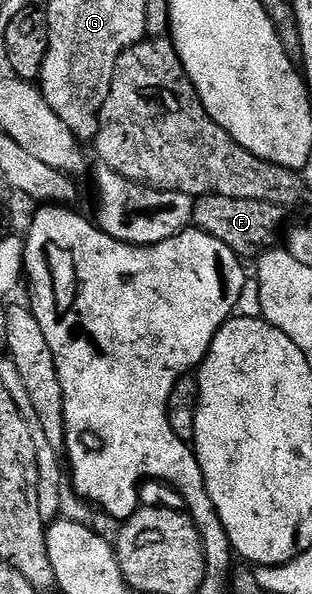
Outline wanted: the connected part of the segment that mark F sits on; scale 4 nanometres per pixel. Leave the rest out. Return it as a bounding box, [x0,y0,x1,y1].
[192,194,286,260]

